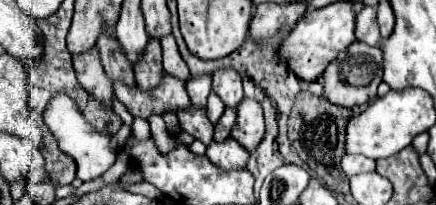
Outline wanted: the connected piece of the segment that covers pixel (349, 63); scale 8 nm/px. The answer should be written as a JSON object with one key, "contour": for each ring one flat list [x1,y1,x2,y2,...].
{"contour":[[353,41,353,45,349,45,347,51,339,53,337,59,333,59,325,73,323,73,323,97,333,103,333,105,341,105,341,107,355,107,355,105,363,105,369,103,377,97,377,85,383,81,383,69,381,69,381,61,383,61,383,53,379,47,371,47,367,43,361,41]]}

